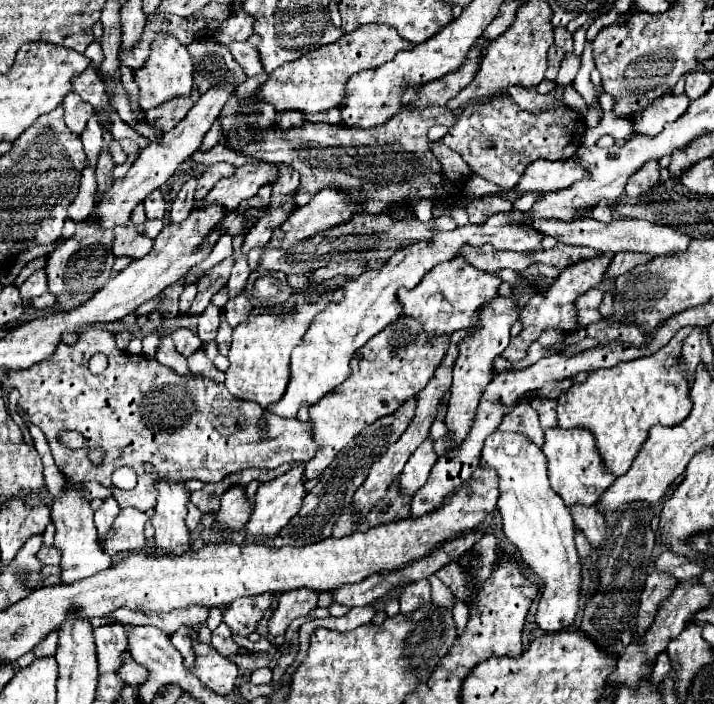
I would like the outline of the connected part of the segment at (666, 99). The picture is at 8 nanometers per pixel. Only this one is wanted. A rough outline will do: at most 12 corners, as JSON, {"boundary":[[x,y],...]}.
{"boundary":[[668,93],[630,119],[634,133],[658,135],[682,117],[690,101]]}

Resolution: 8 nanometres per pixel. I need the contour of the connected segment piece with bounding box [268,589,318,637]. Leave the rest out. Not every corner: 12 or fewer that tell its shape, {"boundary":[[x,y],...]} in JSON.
{"boundary":[[314,589],[282,593],[274,617],[270,637],[308,615],[318,603]]}

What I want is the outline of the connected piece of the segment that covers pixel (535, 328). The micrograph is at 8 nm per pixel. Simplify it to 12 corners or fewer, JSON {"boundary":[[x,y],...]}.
{"boundary":[[614,253],[568,265],[520,311],[524,329],[502,353],[526,357],[546,327],[572,331],[574,301],[604,281]]}

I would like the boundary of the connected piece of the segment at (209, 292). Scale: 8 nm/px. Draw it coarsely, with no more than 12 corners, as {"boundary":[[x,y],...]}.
{"boundary":[[232,257],[218,263],[198,283],[186,315],[200,315],[212,295],[226,285]]}

